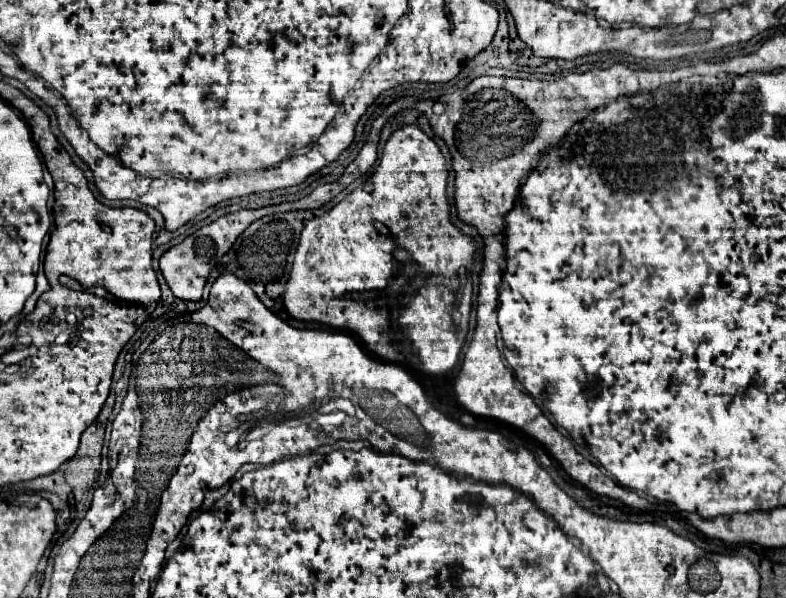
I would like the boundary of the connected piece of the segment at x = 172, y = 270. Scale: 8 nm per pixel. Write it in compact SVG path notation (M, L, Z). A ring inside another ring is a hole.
M270 206L258 208L258 210L238 210L226 216L220 216L218 220L214 220L212 224L200 228L198 232L190 234L188 238L184 238L178 246L172 246L168 252L162 254L160 258L160 270L164 274L166 284L170 286L170 290L174 292L176 298L182 300L202 300L202 290L206 284L208 274L212 272L212 268L220 262L220 258L232 248L232 244L236 242L236 238L258 218L272 214Z

